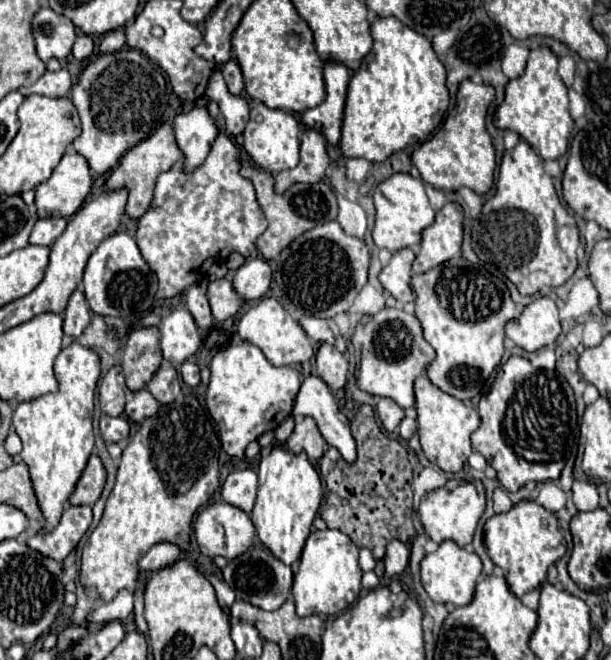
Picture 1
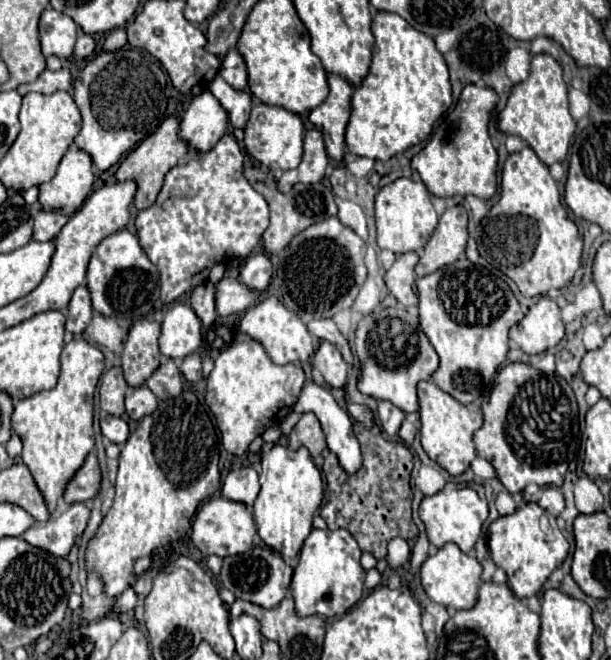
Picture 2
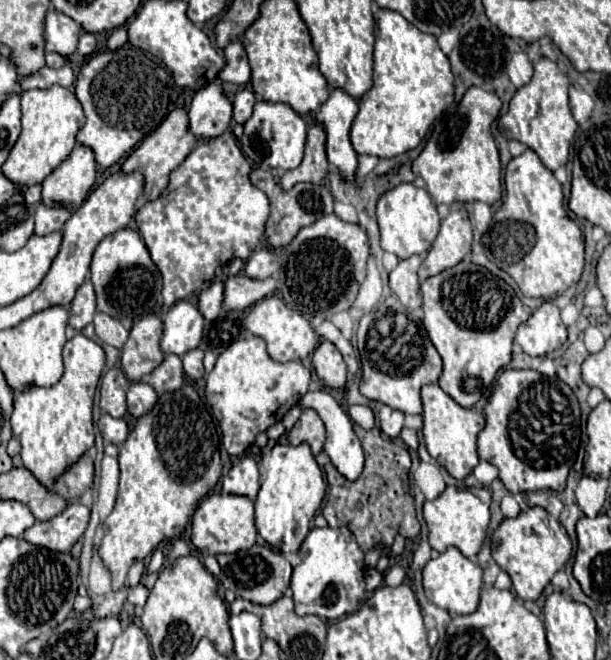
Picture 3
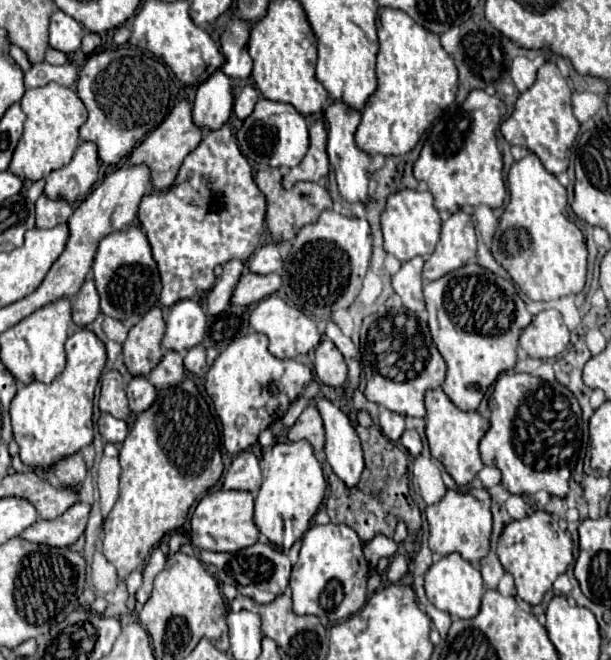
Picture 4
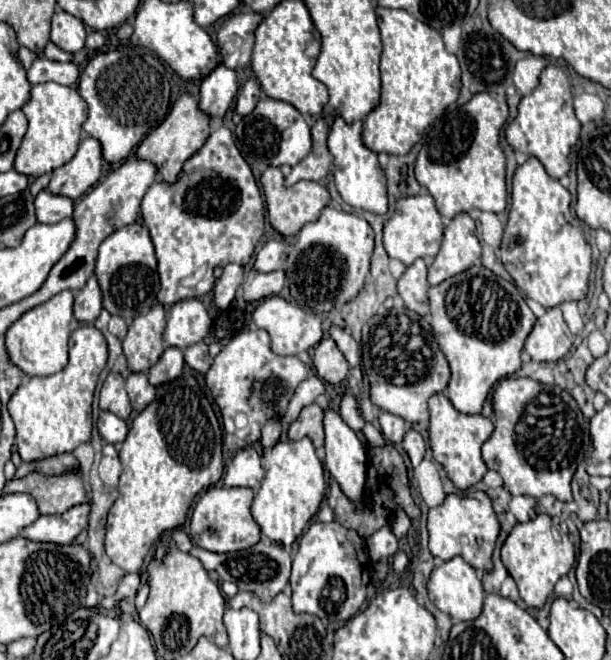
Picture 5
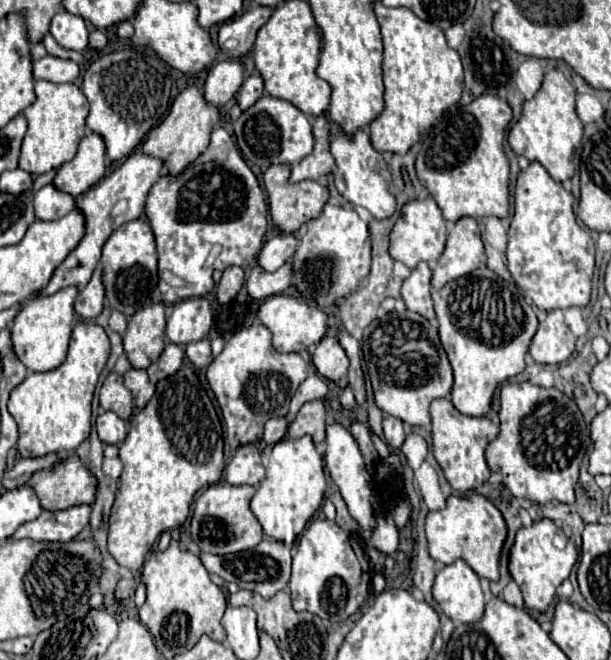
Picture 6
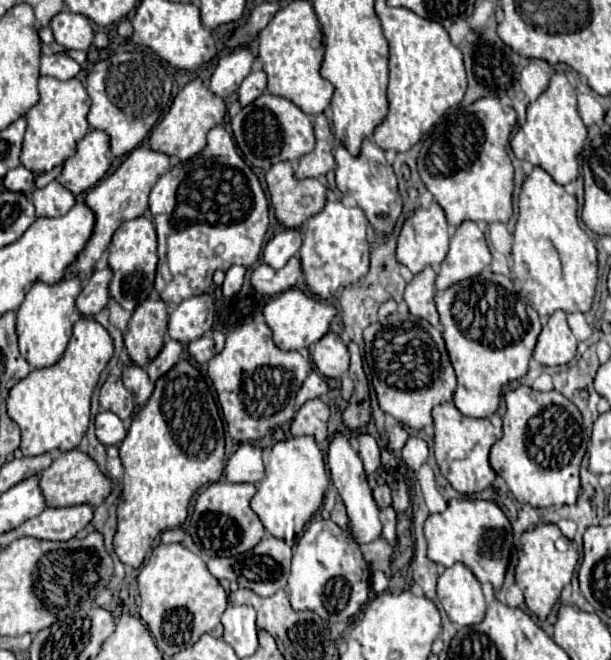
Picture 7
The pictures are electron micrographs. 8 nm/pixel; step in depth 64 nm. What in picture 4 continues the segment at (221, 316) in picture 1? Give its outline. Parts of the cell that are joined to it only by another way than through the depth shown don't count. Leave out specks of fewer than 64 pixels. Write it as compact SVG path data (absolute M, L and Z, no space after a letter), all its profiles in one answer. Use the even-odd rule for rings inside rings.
M244 272L232 292L232 300L230 304L236 306L250 306L254 302L260 302L262 298L272 296L278 288L282 286L282 280L278 274L252 274L252 272Z

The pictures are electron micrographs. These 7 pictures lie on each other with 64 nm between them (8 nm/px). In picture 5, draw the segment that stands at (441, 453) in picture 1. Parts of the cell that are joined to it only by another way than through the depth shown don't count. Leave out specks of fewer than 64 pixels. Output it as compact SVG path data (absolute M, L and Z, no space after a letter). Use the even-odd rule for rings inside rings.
M444 392L430 396L428 408L430 408L428 434L430 434L430 448L432 448L434 460L444 466L444 470L448 472L448 478L454 482L454 486L458 490L466 490L466 488L474 486L476 482L482 480L484 472L488 470L482 456L480 456L480 446L492 434L494 424L488 418L484 418L482 414L458 412Z

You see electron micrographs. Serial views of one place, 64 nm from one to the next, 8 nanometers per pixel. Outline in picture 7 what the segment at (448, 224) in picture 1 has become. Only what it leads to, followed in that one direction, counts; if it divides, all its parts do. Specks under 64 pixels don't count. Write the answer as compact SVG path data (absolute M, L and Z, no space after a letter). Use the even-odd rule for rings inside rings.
M466 220L450 238L450 250L438 268L436 290L442 292L460 280L480 274L482 268L490 264L490 258L482 228L476 222Z

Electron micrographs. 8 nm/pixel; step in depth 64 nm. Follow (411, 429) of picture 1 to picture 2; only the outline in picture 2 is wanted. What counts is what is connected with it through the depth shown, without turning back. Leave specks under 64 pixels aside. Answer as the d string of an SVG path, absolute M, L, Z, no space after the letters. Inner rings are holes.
M408 414L406 420L404 420L402 426L400 426L398 436L400 436L408 446L410 446L412 440L414 440L414 434L416 434L416 414Z

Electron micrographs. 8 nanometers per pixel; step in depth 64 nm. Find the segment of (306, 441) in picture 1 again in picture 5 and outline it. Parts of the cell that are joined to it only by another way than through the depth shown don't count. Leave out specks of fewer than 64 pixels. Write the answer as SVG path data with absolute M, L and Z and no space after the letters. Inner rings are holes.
M310 404L300 412L300 416L290 424L288 438L290 440L302 440L308 436L316 448L324 444L324 430L322 430L322 418L324 410L318 404Z

